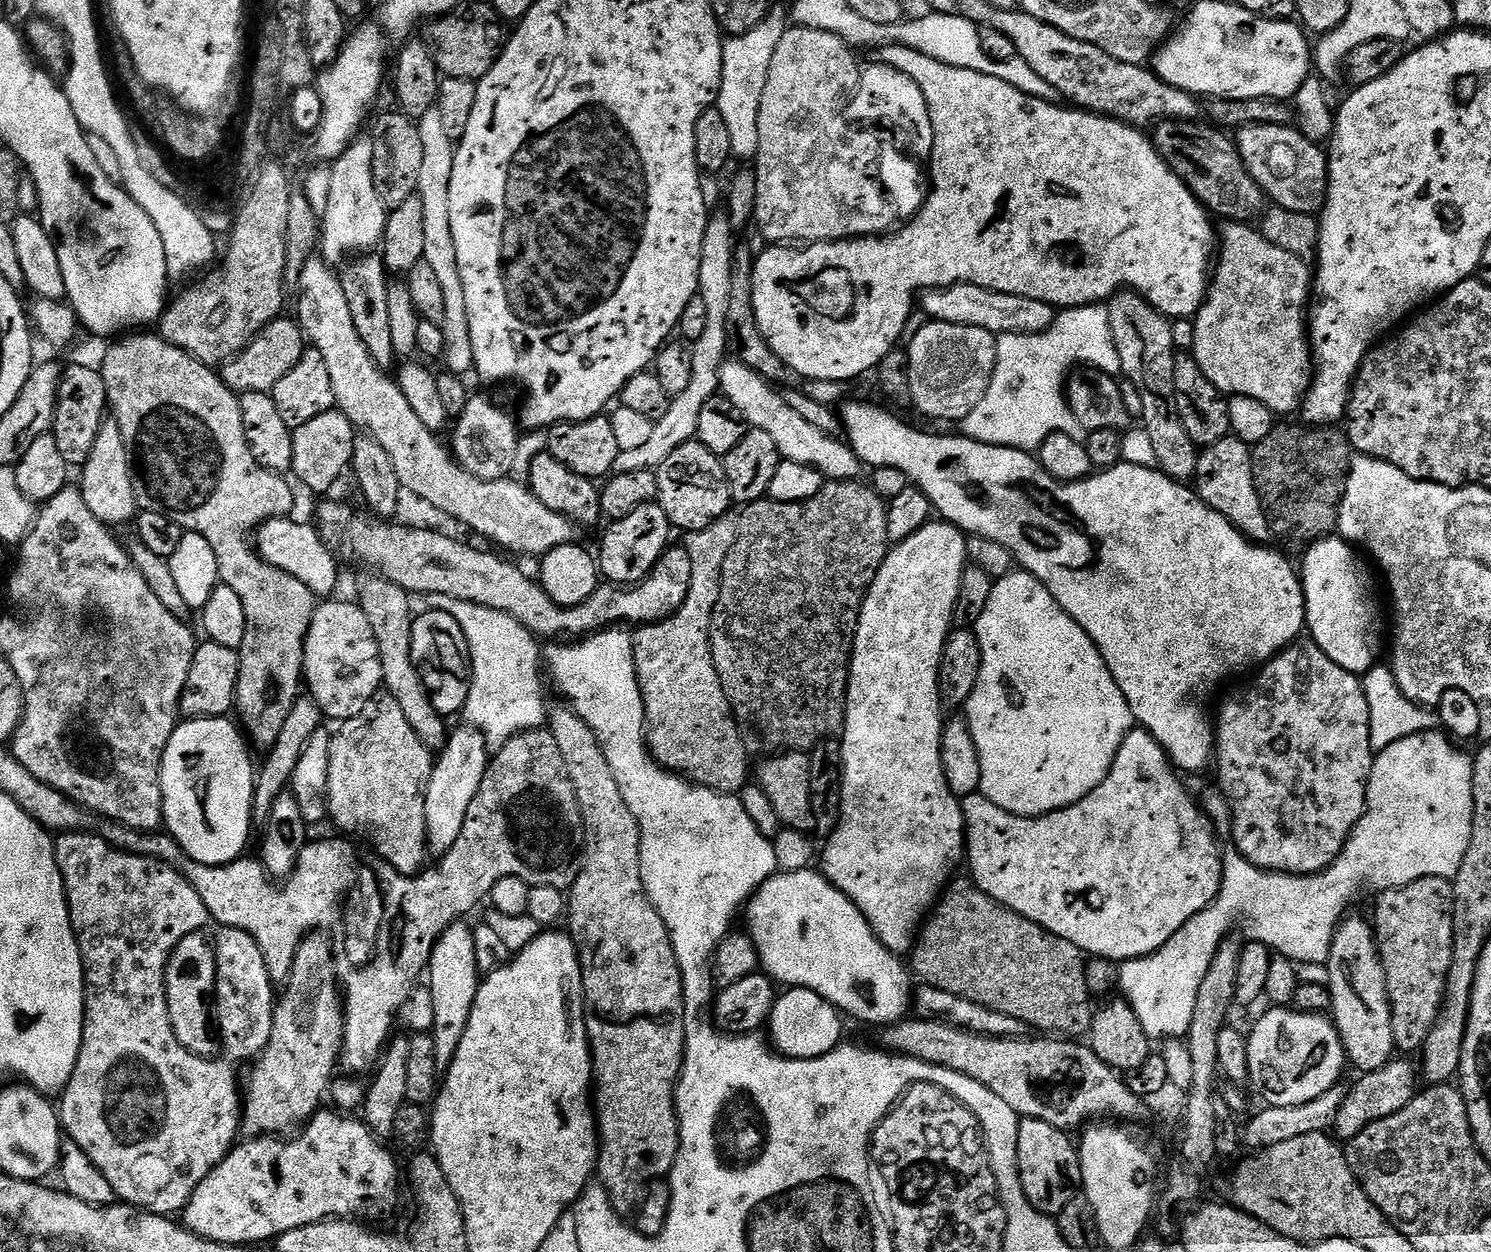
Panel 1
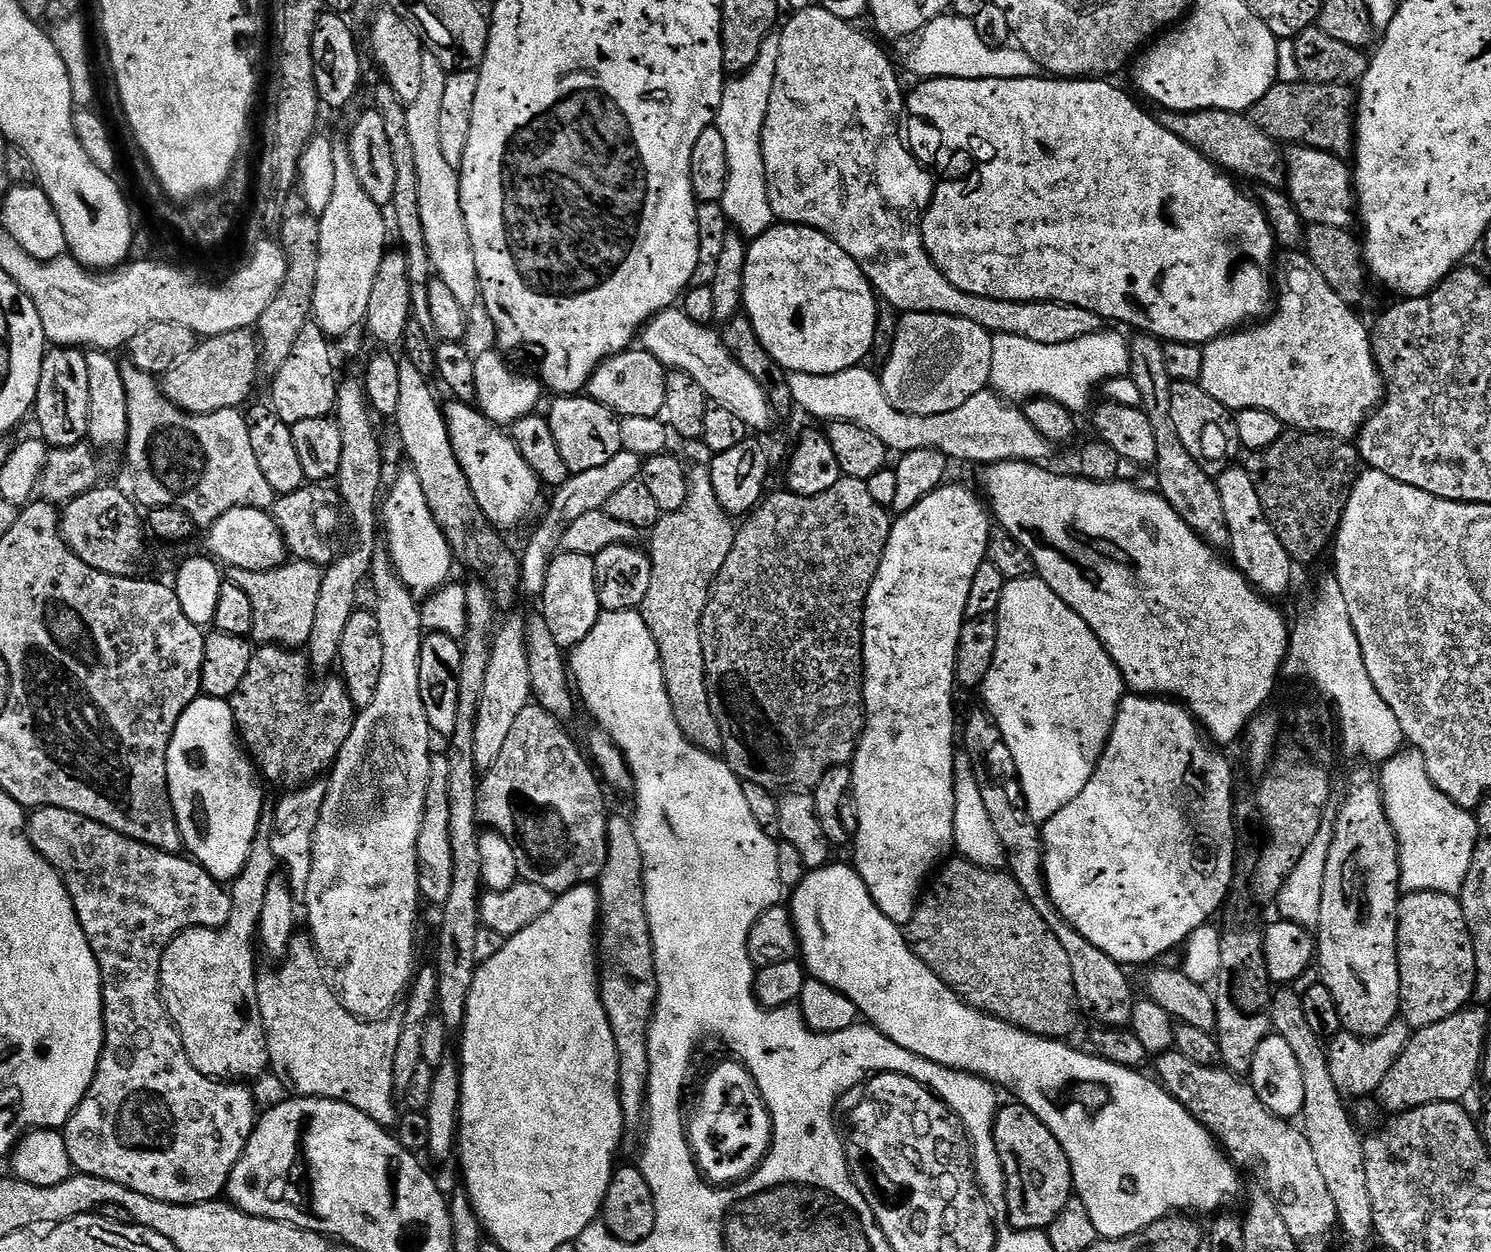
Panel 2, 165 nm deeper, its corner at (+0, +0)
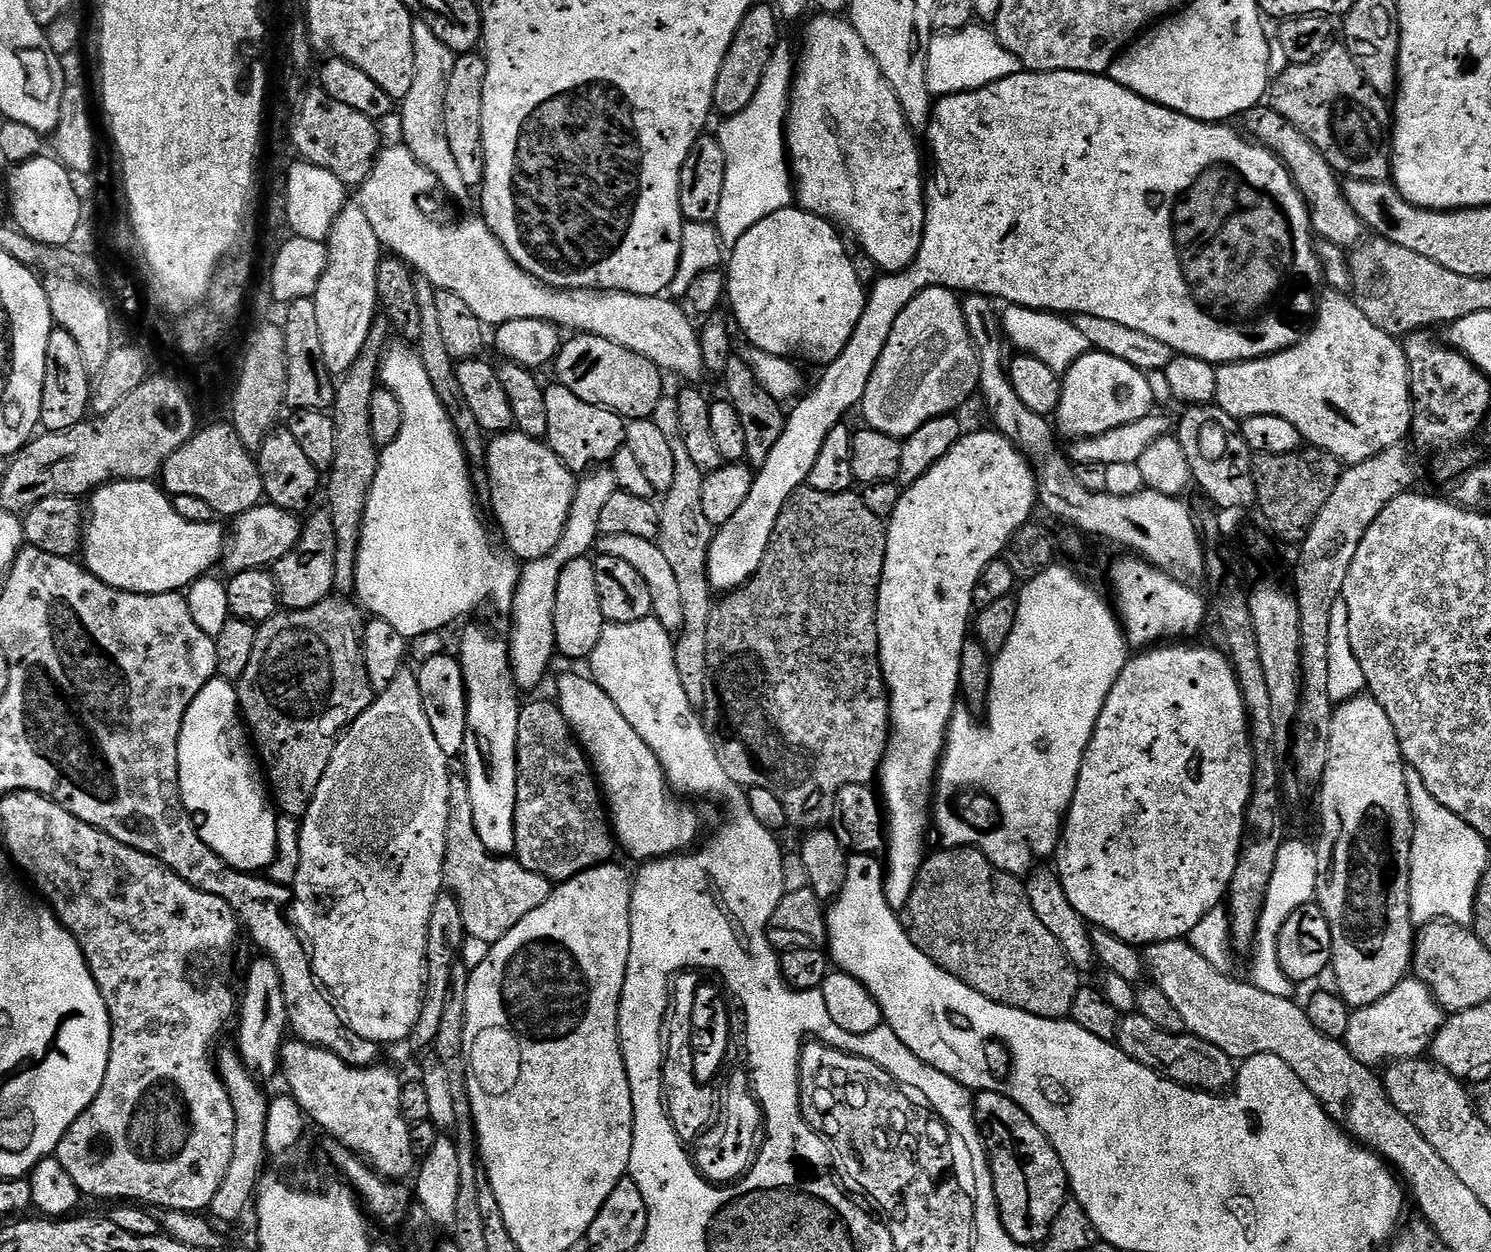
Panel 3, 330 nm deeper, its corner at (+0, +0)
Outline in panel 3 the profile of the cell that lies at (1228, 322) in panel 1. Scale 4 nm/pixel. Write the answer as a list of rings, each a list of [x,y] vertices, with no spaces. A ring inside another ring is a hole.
[[[1325,291],[1319,297],[1314,323],[1303,340],[1293,348],[1284,348],[1273,356],[1222,364],[1216,369],[1218,390],[1214,401],[1237,422],[1254,414],[1278,414],[1298,426],[1301,441],[1329,452],[1337,460],[1351,466],[1382,454],[1390,446],[1401,443],[1412,431],[1412,387],[1408,377],[1408,359],[1403,343],[1397,337],[1378,330],[1357,306],[1351,295]]]

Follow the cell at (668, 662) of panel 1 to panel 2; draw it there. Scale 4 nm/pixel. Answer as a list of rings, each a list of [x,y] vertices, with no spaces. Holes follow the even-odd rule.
[[[711,467],[687,469],[688,497],[677,512],[663,513],[650,530],[652,536],[652,577],[650,590],[638,609],[640,616],[650,626],[654,642],[660,651],[662,674],[670,694],[670,706],[682,734],[694,746],[713,754],[723,753],[722,730],[710,706],[706,682],[706,666],[702,654],[700,619],[706,610],[708,593],[716,580],[726,554],[734,546],[737,525],[733,517],[718,502],[714,494]]]

